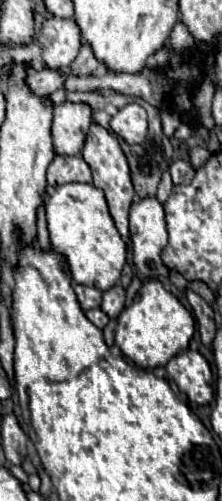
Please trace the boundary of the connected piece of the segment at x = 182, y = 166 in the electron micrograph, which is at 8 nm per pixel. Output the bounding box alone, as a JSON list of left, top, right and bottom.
[169,160,195,185]

